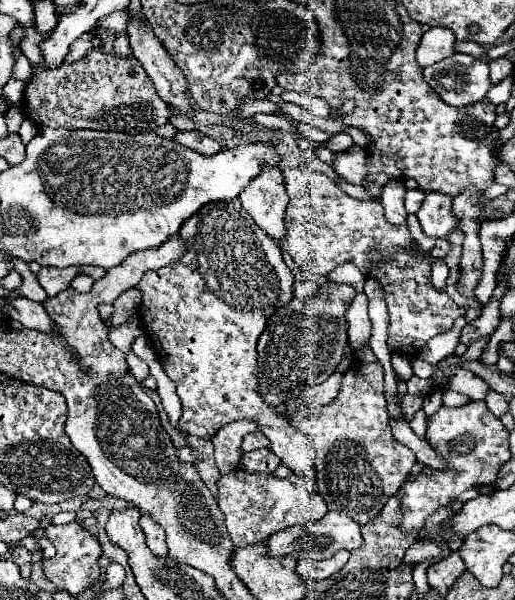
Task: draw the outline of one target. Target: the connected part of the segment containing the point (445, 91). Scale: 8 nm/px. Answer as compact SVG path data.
M454 57L442 59L424 69L424 79L446 103L458 103L458 107L482 101L492 87L490 69L480 59L472 65L462 65Z

